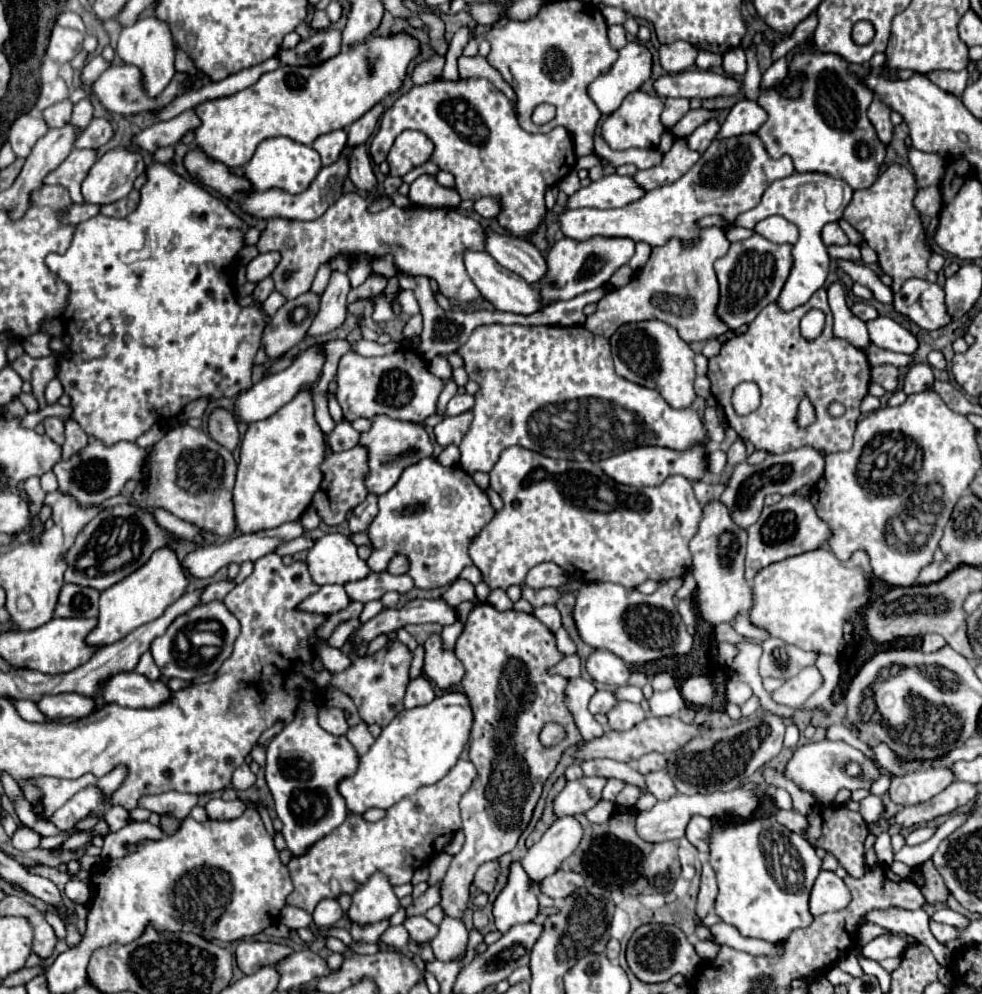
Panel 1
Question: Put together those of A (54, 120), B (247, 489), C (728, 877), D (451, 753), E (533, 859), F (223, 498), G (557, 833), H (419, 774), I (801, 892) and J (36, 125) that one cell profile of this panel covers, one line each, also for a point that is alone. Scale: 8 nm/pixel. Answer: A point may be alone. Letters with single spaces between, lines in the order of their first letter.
A
B
C I
D H
E G
F
J

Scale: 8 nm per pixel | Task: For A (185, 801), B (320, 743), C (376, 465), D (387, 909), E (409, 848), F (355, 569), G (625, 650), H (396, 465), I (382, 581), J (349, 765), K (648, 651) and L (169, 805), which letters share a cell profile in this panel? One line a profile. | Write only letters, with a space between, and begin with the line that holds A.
A L
B J
C H
D
E
F
G K
I

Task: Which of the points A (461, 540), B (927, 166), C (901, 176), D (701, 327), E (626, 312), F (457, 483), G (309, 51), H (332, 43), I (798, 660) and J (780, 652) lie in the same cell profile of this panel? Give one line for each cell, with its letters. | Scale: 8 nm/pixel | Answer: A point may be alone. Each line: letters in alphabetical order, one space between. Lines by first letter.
A F
B
C
D E
G H
I J

